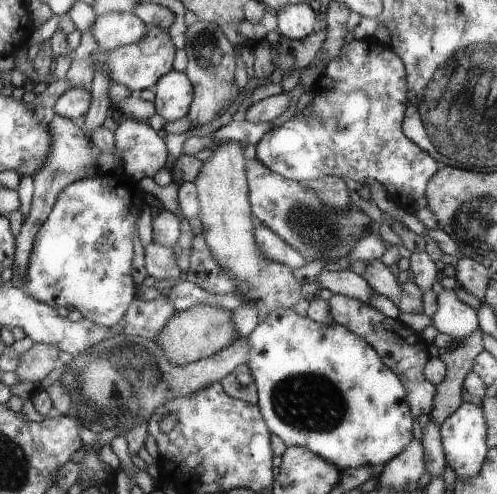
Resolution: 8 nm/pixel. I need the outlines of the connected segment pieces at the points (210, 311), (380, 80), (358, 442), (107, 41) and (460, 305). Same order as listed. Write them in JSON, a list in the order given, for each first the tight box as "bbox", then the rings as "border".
[{"bbox":[154,304,240,366],"border":[[[197,304],[183,311],[175,312],[175,316],[168,321],[165,330],[160,332],[154,342],[159,343],[164,356],[172,366],[186,366],[191,362],[198,362],[204,357],[219,353],[220,350],[232,345],[240,334],[232,324],[231,310],[224,310],[220,306]]]},{"bbox":[255,39,440,215],"border":[[[374,39],[351,41],[346,47],[342,46],[339,55],[328,63],[312,91],[313,99],[305,110],[281,126],[270,129],[255,144],[255,159],[296,182],[312,182],[327,176],[351,179],[357,183],[368,178],[375,179],[386,188],[389,198],[398,208],[415,215],[418,210],[428,207],[427,186],[439,172],[440,164],[404,134],[403,120],[410,100],[410,86],[403,59],[390,46],[384,46]]]},{"bbox":[248,308,415,473],"border":[[[279,308],[272,310],[272,314],[268,314],[268,318],[262,324],[257,324],[254,332],[249,334],[248,338],[251,339],[252,346],[251,361],[248,362],[248,368],[250,368],[252,378],[256,383],[256,404],[263,412],[264,417],[267,418],[267,425],[272,434],[279,436],[287,447],[300,446],[315,451],[316,454],[326,458],[328,462],[332,462],[332,466],[336,466],[342,473],[348,468],[372,467],[372,464],[390,462],[392,458],[399,457],[411,444],[413,439],[412,426],[415,418],[411,413],[411,406],[407,402],[407,398],[404,398],[407,396],[407,389],[403,385],[402,379],[383,362],[382,356],[375,350],[375,347],[365,339],[360,338],[346,325],[342,326],[342,324],[334,321],[332,324],[320,324],[308,317],[298,315],[294,309]]]},{"bbox":[92,12,149,50],"border":[[[110,12],[97,16],[92,36],[103,50],[114,50],[142,41],[149,32],[147,24],[135,14]]]},{"bbox":[431,290,480,342],"border":[[[444,290],[438,294],[438,310],[432,316],[431,328],[438,329],[439,333],[450,335],[456,342],[462,342],[468,336],[474,336],[474,332],[480,329],[478,326],[477,310],[458,298],[463,295],[458,291]]]}]

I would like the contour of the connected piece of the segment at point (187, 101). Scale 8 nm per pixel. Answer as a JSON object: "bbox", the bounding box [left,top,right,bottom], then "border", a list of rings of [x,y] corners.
{"bbox":[155,71,194,122],"border":[[[171,71],[156,81],[155,108],[167,122],[180,120],[190,112],[194,84],[185,72]]]}

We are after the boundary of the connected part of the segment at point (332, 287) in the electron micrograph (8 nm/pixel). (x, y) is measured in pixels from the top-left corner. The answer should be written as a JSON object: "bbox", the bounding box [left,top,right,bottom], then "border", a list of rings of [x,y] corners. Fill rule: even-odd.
{"bbox":[315,268,377,305],"border":[[[324,268],[315,280],[320,287],[328,288],[333,295],[342,295],[350,300],[360,300],[370,305],[370,296],[377,293],[372,290],[368,281],[350,268],[341,271],[340,268]]]}

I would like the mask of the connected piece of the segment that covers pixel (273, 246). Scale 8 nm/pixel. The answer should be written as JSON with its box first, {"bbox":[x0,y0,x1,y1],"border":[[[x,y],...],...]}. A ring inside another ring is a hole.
{"bbox":[255,222,308,269],"border":[[[257,222],[255,234],[268,260],[282,262],[292,269],[300,268],[308,263],[308,259],[304,258],[304,255],[300,254],[300,251],[296,250],[291,243],[284,242],[275,230],[270,230],[267,226],[262,226]]]}

